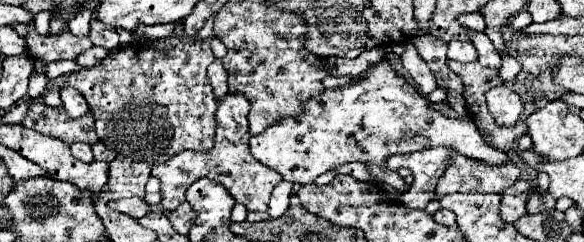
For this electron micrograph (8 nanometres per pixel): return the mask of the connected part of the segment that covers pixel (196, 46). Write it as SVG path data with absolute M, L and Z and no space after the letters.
M184 38L168 50L168 54L156 54L140 42L134 42L126 48L118 48L112 58L102 60L96 68L82 68L64 78L62 88L76 88L88 102L94 118L96 118L96 134L100 142L116 152L116 160L110 162L110 184L106 184L106 192L102 192L102 200L118 200L126 196L142 196L144 186L150 178L150 168L154 164L162 164L178 152L194 150L208 152L214 144L216 134L216 98L212 94L206 68L214 62L214 54L210 50L208 40L194 42L192 38Z

